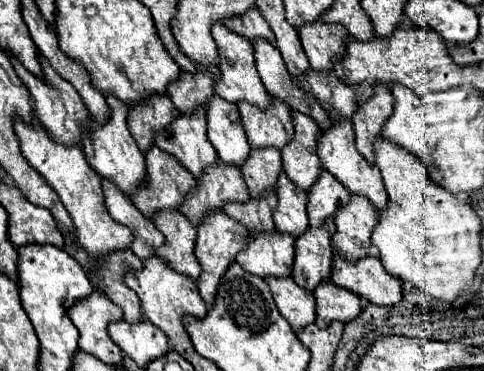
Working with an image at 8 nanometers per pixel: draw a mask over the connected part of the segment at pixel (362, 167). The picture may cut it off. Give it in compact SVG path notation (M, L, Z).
M334 122L332 128L328 132L322 132L320 140L318 140L318 156L322 166L346 188L350 190L350 194L356 196L364 196L372 202L372 206L376 206L378 212L382 212L388 206L388 196L382 184L382 176L380 170L376 166L370 166L356 150L354 146L354 130L350 122Z

